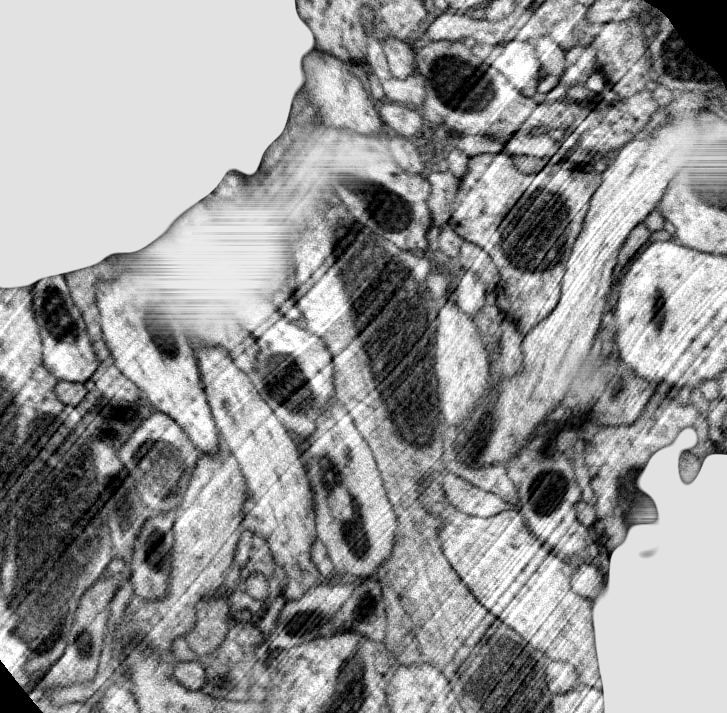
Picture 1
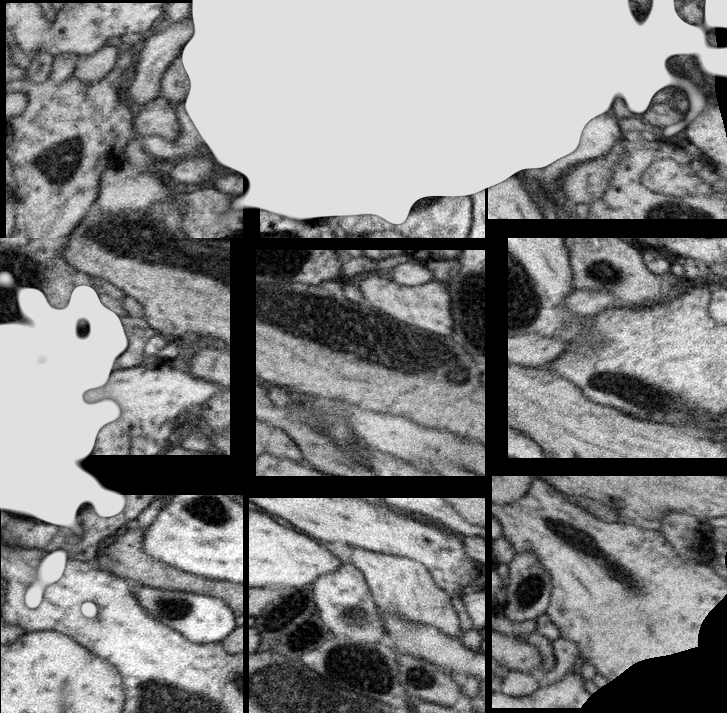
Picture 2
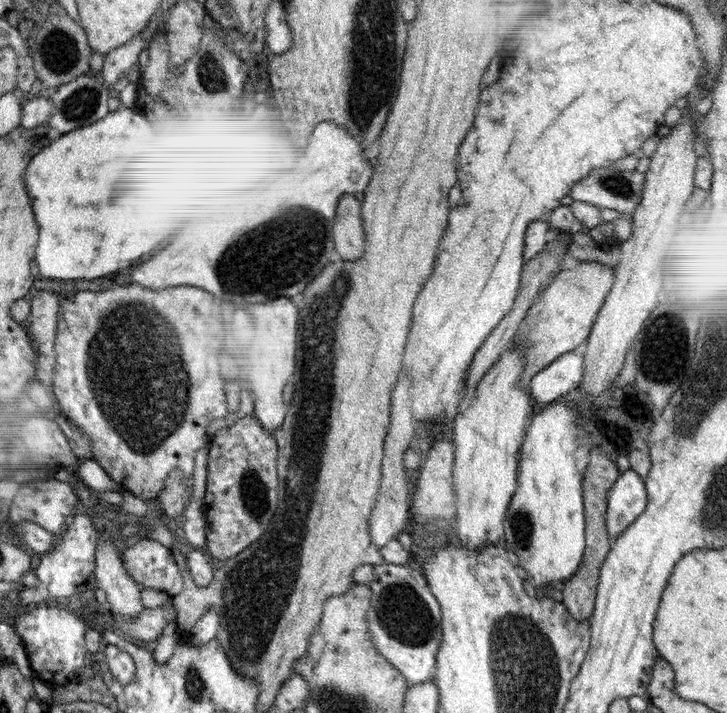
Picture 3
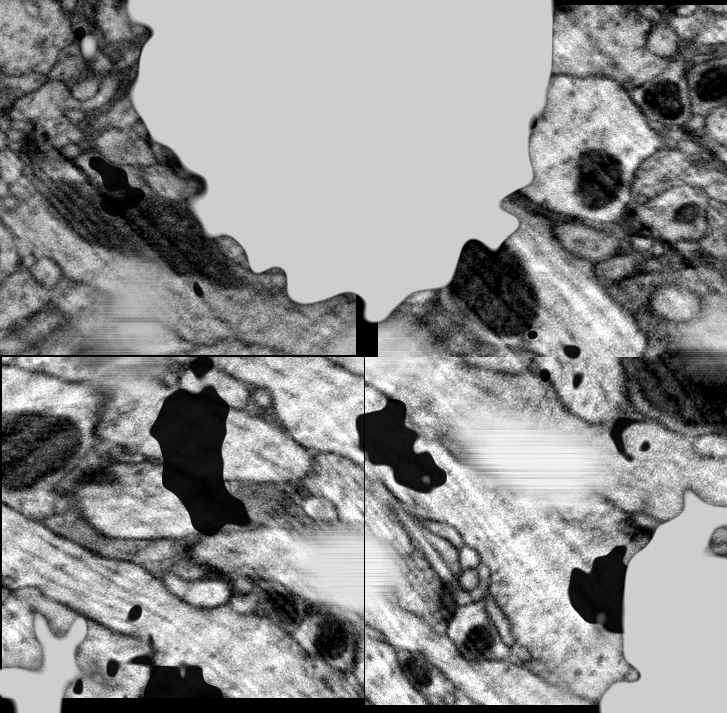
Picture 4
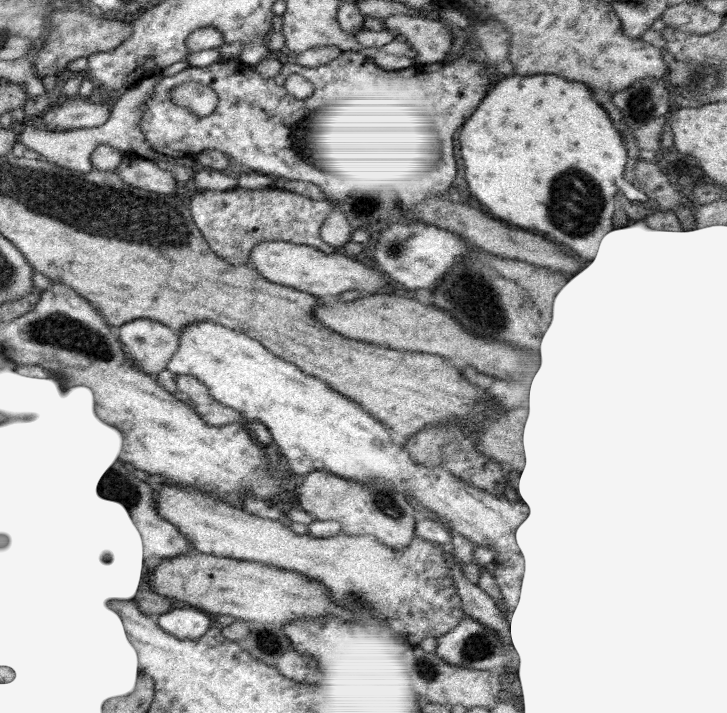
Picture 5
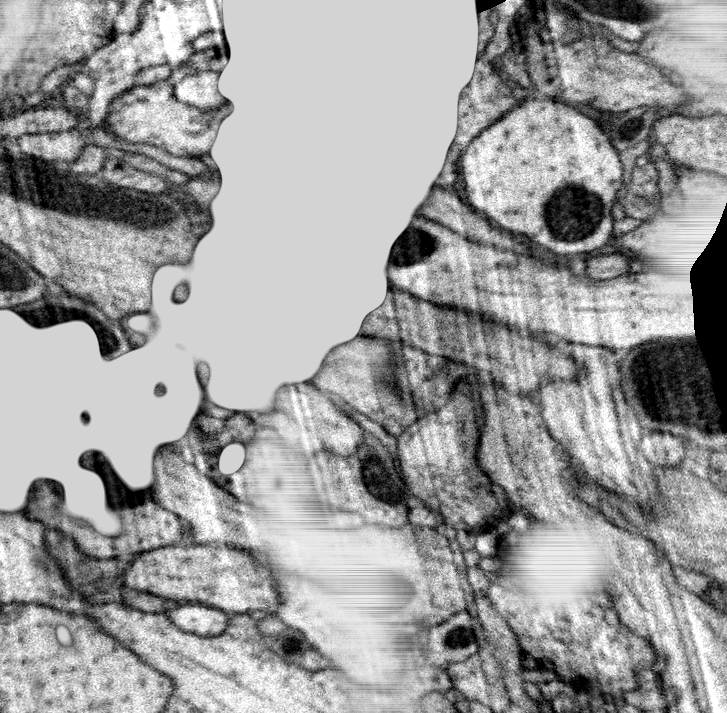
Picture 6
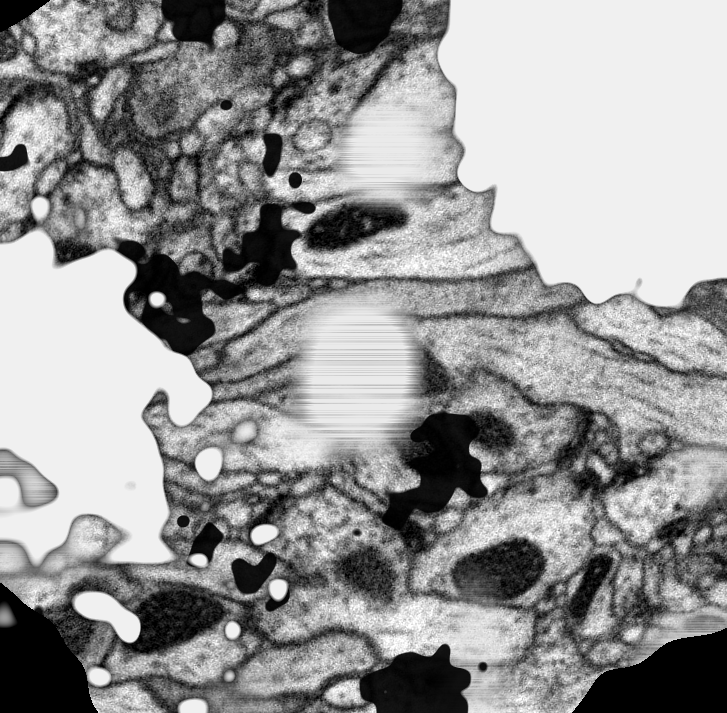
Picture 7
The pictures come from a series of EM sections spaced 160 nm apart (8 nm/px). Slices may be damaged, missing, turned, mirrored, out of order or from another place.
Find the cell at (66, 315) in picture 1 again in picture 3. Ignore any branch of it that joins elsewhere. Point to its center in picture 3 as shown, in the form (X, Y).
(625, 501)

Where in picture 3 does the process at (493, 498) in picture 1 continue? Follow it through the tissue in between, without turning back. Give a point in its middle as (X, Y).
(348, 237)

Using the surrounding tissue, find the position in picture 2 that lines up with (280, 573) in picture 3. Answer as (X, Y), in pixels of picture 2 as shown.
(140, 243)

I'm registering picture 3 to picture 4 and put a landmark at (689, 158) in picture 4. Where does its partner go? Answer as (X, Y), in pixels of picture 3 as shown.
(149, 80)

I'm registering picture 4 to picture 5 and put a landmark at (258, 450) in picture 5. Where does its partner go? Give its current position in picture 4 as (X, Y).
(254, 427)

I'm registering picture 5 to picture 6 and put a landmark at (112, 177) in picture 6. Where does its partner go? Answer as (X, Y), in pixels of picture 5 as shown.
(112, 182)

